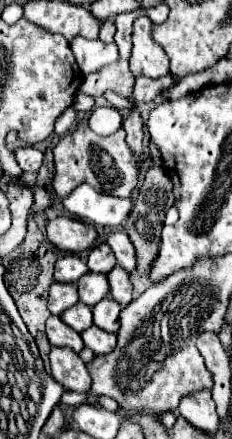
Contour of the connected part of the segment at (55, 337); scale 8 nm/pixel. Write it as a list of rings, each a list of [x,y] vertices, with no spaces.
[[[51,315],[47,319],[47,339],[55,347],[71,347],[77,353],[85,347],[81,335],[75,329],[71,329],[69,325],[65,325],[61,321],[61,317],[57,317],[57,315]]]

